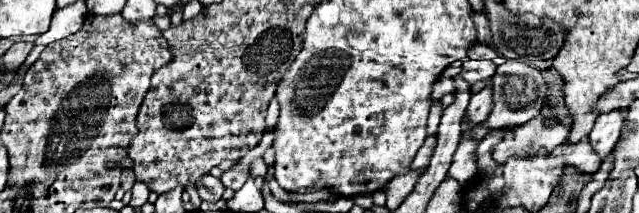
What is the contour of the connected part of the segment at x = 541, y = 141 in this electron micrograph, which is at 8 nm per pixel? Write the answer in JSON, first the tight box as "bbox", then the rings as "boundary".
{"bbox":[493,117,571,163],"boundary":[[[535,117],[529,123],[507,131],[505,139],[497,147],[493,147],[493,159],[497,159],[497,163],[503,163],[509,155],[525,157],[541,147],[551,151],[561,141],[565,141],[569,137],[569,133],[571,133],[571,129],[563,127],[561,123],[557,123],[553,127],[545,127],[543,119]]]}

